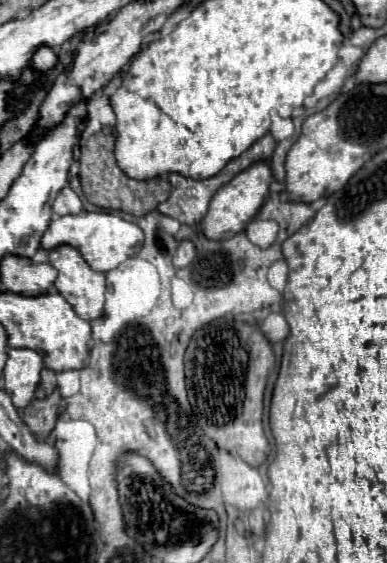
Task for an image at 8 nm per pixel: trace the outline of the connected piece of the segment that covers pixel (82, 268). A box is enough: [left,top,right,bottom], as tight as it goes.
[49,244,105,322]

